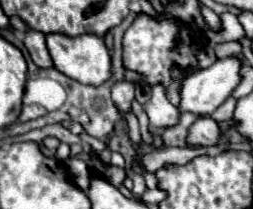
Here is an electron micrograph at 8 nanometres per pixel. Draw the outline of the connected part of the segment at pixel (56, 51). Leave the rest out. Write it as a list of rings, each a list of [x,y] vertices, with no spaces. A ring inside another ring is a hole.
[[[48,35],[46,45],[54,59],[54,67],[70,79],[98,87],[112,75],[110,51],[98,35]]]

